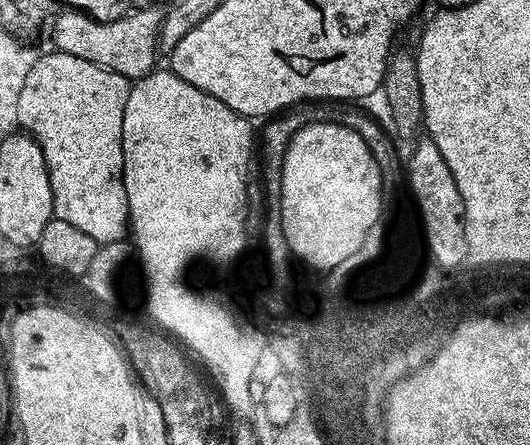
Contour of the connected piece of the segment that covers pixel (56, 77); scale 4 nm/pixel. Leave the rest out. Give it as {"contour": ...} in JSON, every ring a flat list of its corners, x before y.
{"contour":[[50,50,48,54,41,53,31,67,18,99,19,129,40,145,46,160,53,215,58,220,66,220,66,224,74,224,74,228,86,232,98,244,123,239,130,230,122,156,122,116,130,90,129,79,120,73,69,53]]}

